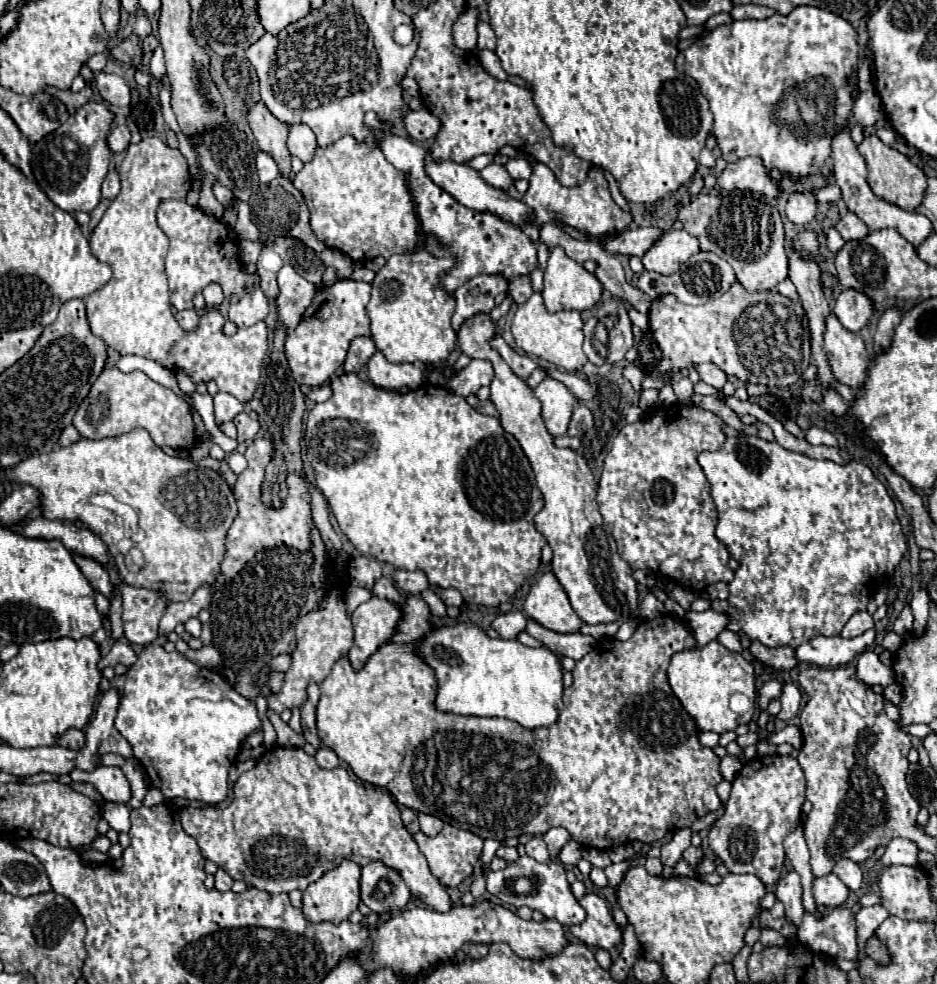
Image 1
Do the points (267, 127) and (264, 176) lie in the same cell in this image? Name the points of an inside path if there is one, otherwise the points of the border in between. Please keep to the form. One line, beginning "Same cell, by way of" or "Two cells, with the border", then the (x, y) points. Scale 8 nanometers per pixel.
Two cells, with the border (261, 151), (268, 152), (269, 154), (271, 154), (271, 156), (273, 156), (273, 158), (275, 158), (280, 170), (280, 175)

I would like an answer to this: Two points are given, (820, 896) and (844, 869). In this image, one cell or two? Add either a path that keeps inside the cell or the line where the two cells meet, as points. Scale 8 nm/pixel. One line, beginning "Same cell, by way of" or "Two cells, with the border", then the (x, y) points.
Two cells, with the border (832, 873), (845, 886), (848, 886), (850, 891)

